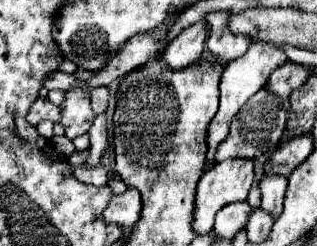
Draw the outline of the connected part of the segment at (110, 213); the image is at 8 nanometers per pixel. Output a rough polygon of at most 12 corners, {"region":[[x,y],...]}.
{"region":[[140,194],[112,196],[102,216],[128,230],[140,218]]}

